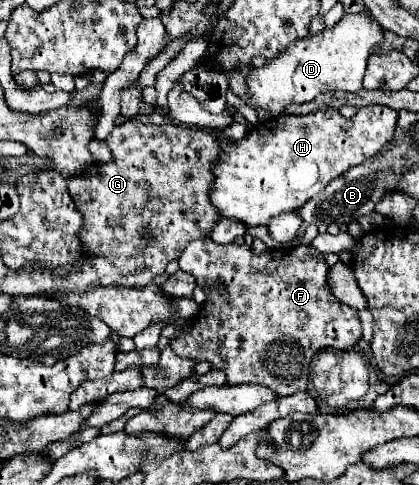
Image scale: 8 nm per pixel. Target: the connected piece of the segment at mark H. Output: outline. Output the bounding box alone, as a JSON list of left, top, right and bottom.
[210,106,398,226]

